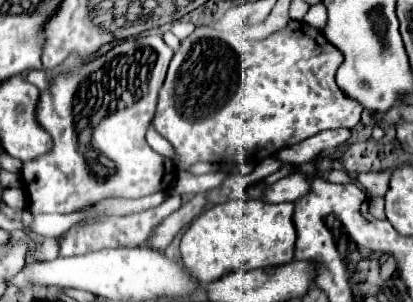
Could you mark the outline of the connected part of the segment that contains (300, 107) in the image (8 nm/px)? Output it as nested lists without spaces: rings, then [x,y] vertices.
[[[290,20],[284,30],[274,32],[264,40],[248,40],[244,36],[219,32],[215,24],[212,28],[200,26],[182,40],[170,62],[152,126],[174,146],[174,164],[182,170],[196,162],[260,164],[262,160],[276,156],[282,148],[294,146],[322,130],[354,128],[360,122],[364,108],[348,98],[334,80],[340,64],[342,54],[338,48],[306,22]]]

